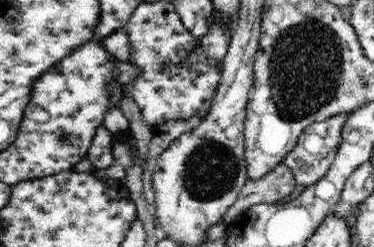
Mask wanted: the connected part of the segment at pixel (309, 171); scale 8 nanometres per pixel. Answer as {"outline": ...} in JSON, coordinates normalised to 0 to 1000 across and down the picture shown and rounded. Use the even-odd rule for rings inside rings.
{"outline":[[[904,457],[893,474],[877,474],[872,490],[837,498],[799,547],[789,599],[770,615],[751,652],[775,680],[794,749],[810,749],[821,761],[872,709],[898,636],[912,575],[917,506],[930,466],[936,457]]]}

